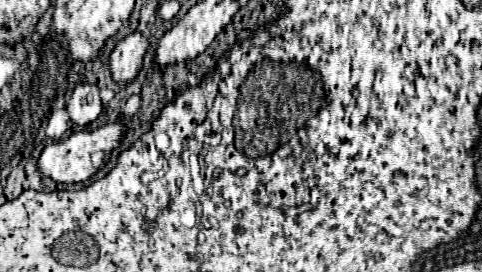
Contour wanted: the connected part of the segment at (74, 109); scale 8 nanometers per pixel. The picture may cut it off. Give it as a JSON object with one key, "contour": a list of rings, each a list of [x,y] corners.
{"contour":[[[81,83],[75,87],[71,99],[69,99],[69,117],[75,125],[89,125],[93,123],[103,111],[103,103],[99,97],[99,87]]]}

